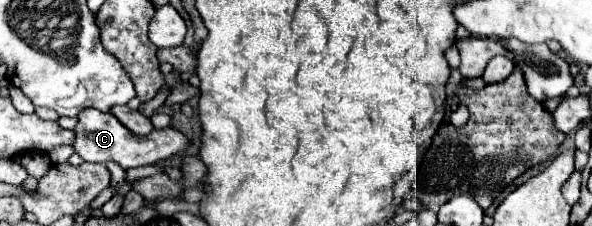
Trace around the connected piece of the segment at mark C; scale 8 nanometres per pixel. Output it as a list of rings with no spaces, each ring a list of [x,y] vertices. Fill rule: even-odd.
[[[84,109],[78,115],[76,125],[76,141],[74,149],[76,153],[90,163],[104,163],[104,161],[116,161],[122,169],[130,167],[144,167],[144,165],[158,165],[166,159],[180,157],[190,147],[190,141],[184,133],[168,127],[168,129],[154,129],[154,133],[146,137],[136,137],[126,127],[120,125],[120,121],[112,113],[102,113],[98,109]]]

